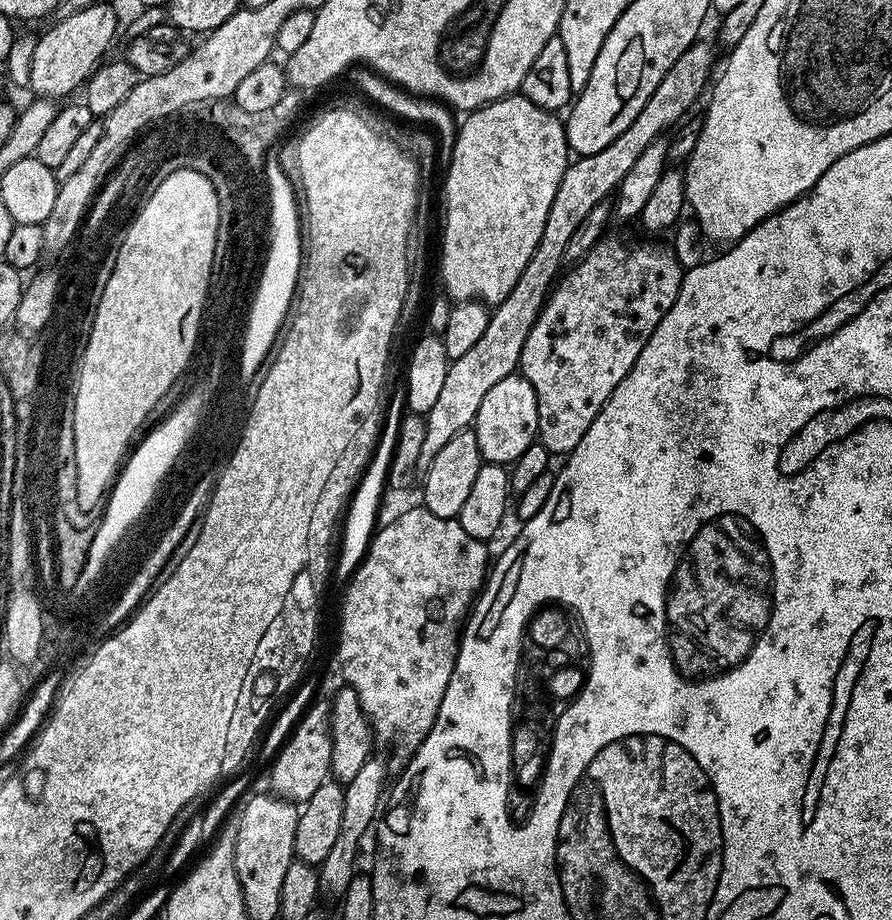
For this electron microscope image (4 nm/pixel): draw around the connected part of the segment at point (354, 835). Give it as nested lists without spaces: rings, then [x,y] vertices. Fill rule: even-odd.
[[[376,754],[364,763],[362,770],[358,770],[356,777],[350,778],[350,782],[344,785],[345,809],[342,810],[342,827],[338,829],[338,839],[334,841],[330,854],[326,854],[326,858],[318,866],[320,891],[325,897],[327,895],[336,896],[335,898],[343,897],[344,891],[350,886],[353,878],[357,876],[356,855],[360,852],[360,843],[363,842],[368,827],[370,827],[370,832],[373,825],[377,823],[378,813],[381,811],[382,801],[386,796],[384,779],[387,776],[388,764],[379,754]]]

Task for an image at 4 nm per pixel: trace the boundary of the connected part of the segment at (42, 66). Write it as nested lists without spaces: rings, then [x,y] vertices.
[[[93,2],[86,10],[61,16],[55,22],[53,28],[39,33],[34,46],[34,62],[30,62],[30,88],[40,98],[79,93],[92,72],[109,55],[108,47],[116,36],[116,12],[110,5],[100,2]]]

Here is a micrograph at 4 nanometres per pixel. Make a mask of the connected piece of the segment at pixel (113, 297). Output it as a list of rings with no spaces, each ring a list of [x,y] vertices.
[[[172,168],[166,182],[150,194],[132,223],[124,232],[110,282],[102,290],[98,314],[88,335],[84,359],[79,361],[80,380],[74,384],[74,399],[70,405],[74,424],[74,458],[77,459],[77,496],[74,504],[82,511],[98,509],[105,503],[109,491],[130,452],[128,443],[137,439],[136,431],[148,420],[148,415],[160,404],[160,399],[176,384],[176,379],[188,368],[196,339],[200,336],[200,319],[206,315],[209,280],[215,238],[219,228],[218,194],[198,170]]]

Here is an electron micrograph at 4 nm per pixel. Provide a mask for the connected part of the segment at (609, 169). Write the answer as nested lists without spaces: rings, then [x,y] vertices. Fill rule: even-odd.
[[[697,38],[688,49],[681,54],[678,62],[666,70],[666,78],[658,82],[654,94],[642,106],[642,111],[630,126],[610,146],[598,150],[598,154],[576,156],[562,174],[562,182],[558,182],[558,194],[554,194],[554,203],[550,206],[550,214],[546,214],[546,227],[542,229],[542,238],[538,238],[538,246],[526,262],[526,270],[522,270],[518,282],[510,289],[510,294],[502,298],[502,302],[491,309],[486,330],[482,338],[474,342],[473,348],[462,358],[451,361],[446,374],[446,383],[434,401],[434,406],[424,416],[426,422],[426,439],[422,441],[421,469],[426,470],[430,462],[434,462],[434,454],[454,438],[454,434],[471,429],[476,422],[478,406],[482,406],[482,398],[486,398],[486,390],[490,386],[498,386],[502,378],[513,375],[519,369],[522,346],[526,346],[526,334],[534,326],[538,314],[544,308],[548,294],[555,285],[565,263],[564,255],[574,230],[582,223],[594,206],[609,199],[616,187],[626,178],[630,166],[634,166],[638,154],[650,146],[650,142],[661,139],[664,131],[675,129],[693,111],[696,99],[705,95],[710,81],[714,76],[716,52],[704,41]]]

